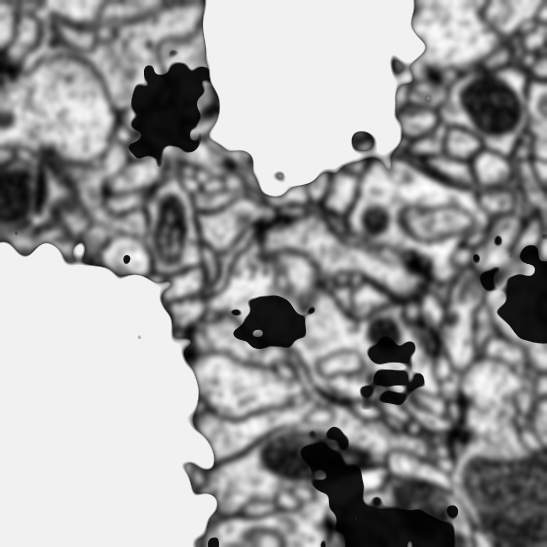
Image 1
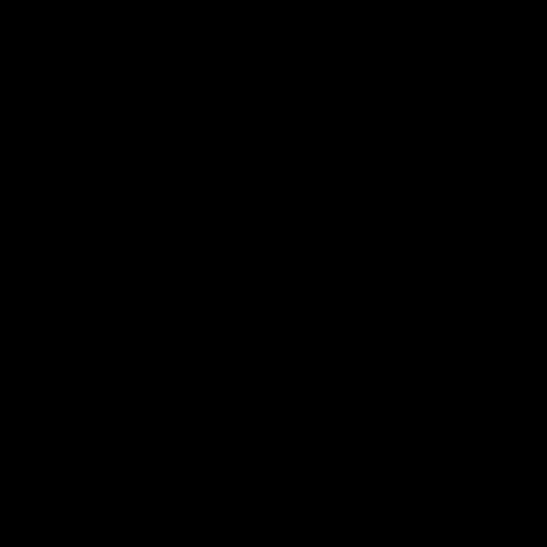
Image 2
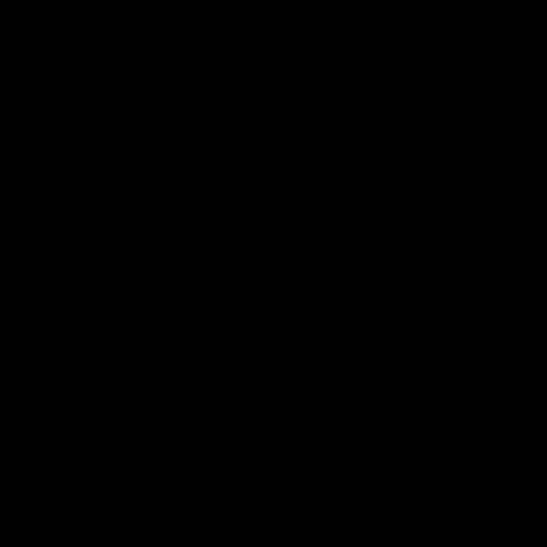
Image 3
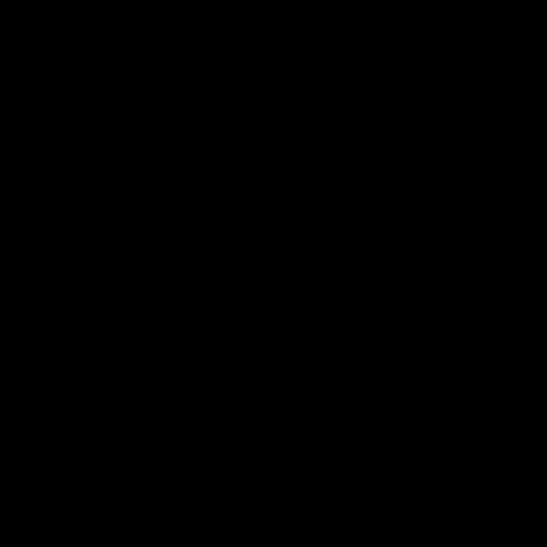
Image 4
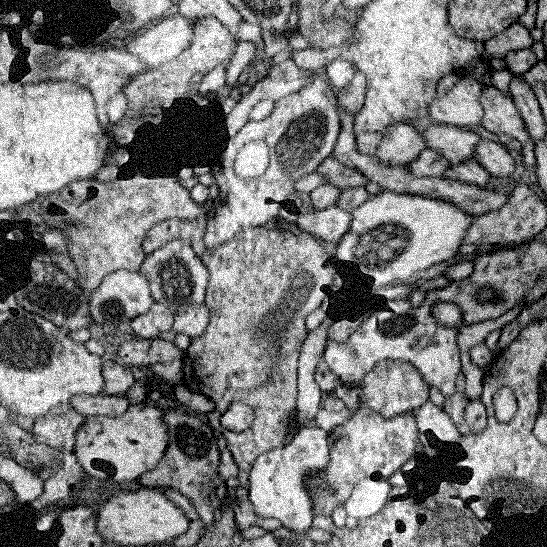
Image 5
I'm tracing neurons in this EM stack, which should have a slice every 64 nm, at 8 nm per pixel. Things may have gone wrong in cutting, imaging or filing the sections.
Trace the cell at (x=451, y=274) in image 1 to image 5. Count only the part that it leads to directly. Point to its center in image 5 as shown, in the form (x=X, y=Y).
(x=401, y=237)

